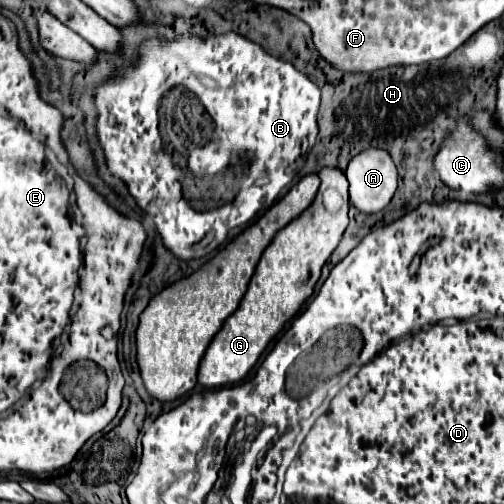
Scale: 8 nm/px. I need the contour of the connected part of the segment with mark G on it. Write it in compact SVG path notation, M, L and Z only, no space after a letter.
M330 167L322 169L318 173L318 177L320 177L322 185L320 185L316 199L298 219L290 221L288 227L284 227L276 233L276 237L272 239L272 243L266 247L266 251L260 257L260 263L258 263L256 273L248 285L248 291L240 301L240 307L224 321L222 329L214 335L212 343L208 345L206 355L200 363L200 371L198 371L198 383L204 385L206 389L218 389L224 385L232 385L246 377L246 373L260 359L266 345L278 335L278 331L284 327L284 323L296 315L300 305L312 295L312 289L314 289L316 281L320 279L320 271L322 271L326 259L338 247L342 233L348 227L348 181L340 169L330 169Z

